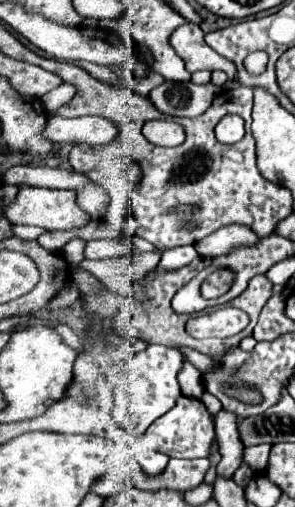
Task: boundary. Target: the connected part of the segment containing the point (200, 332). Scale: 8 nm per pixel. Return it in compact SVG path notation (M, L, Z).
M221 306L211 314L199 314L187 322L187 334L193 338L227 338L241 332L249 324L249 316L243 310Z

